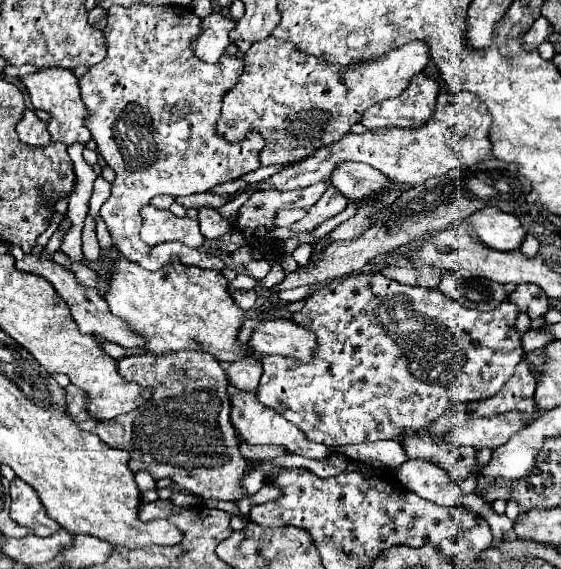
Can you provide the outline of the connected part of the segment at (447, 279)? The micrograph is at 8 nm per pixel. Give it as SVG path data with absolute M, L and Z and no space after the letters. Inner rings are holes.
M443 272L437 288L451 300L457 300L465 308L493 310L507 300L509 292L503 284L489 282L483 278L459 278L457 274Z

